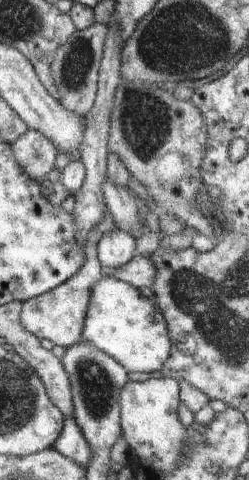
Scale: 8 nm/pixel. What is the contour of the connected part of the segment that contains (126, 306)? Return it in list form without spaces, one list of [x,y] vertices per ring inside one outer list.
[[[103,276],[93,287],[85,318],[83,340],[117,360],[128,372],[158,373],[170,356],[169,332],[159,308],[139,289],[111,276]]]

